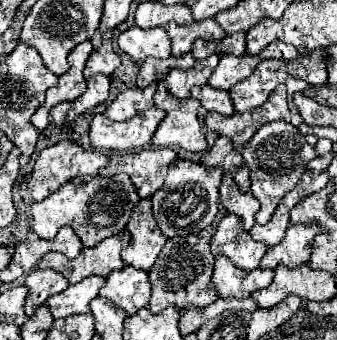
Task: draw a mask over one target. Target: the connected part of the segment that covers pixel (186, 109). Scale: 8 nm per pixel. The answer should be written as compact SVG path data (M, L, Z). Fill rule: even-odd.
M159 82L155 92L155 106L165 110L167 116L151 140L153 146L181 146L189 152L207 152L207 140L197 118L197 110L201 106L199 100L179 100L167 92L165 82Z

